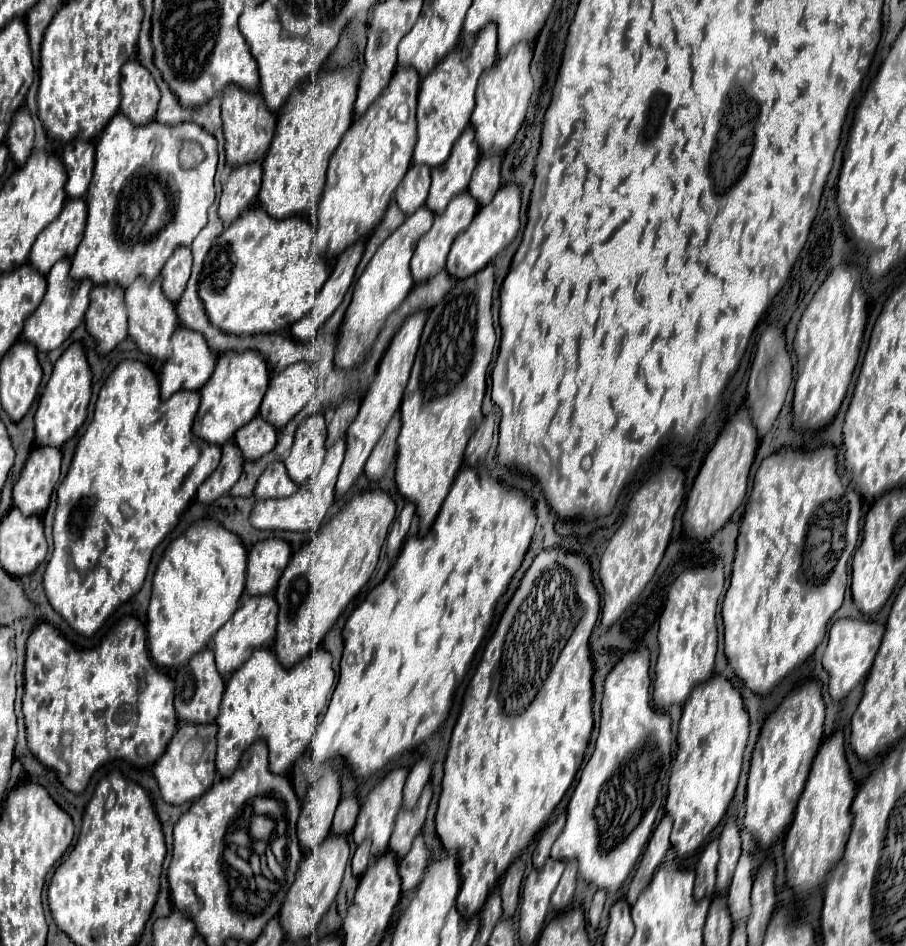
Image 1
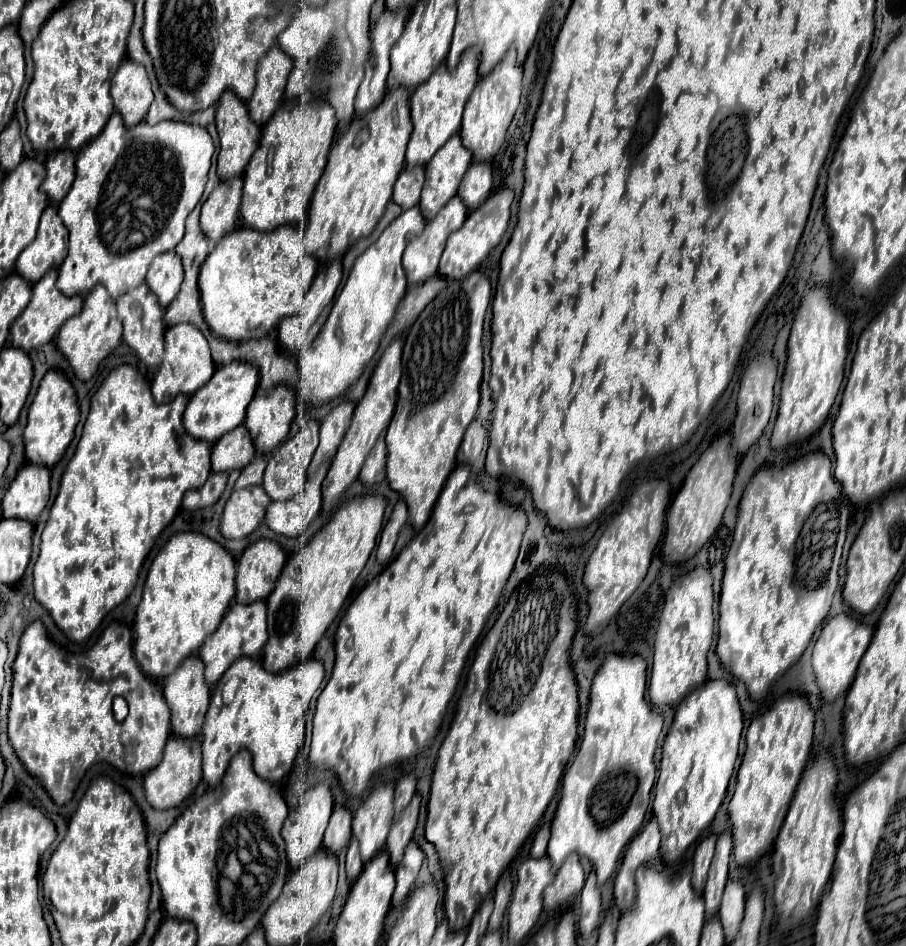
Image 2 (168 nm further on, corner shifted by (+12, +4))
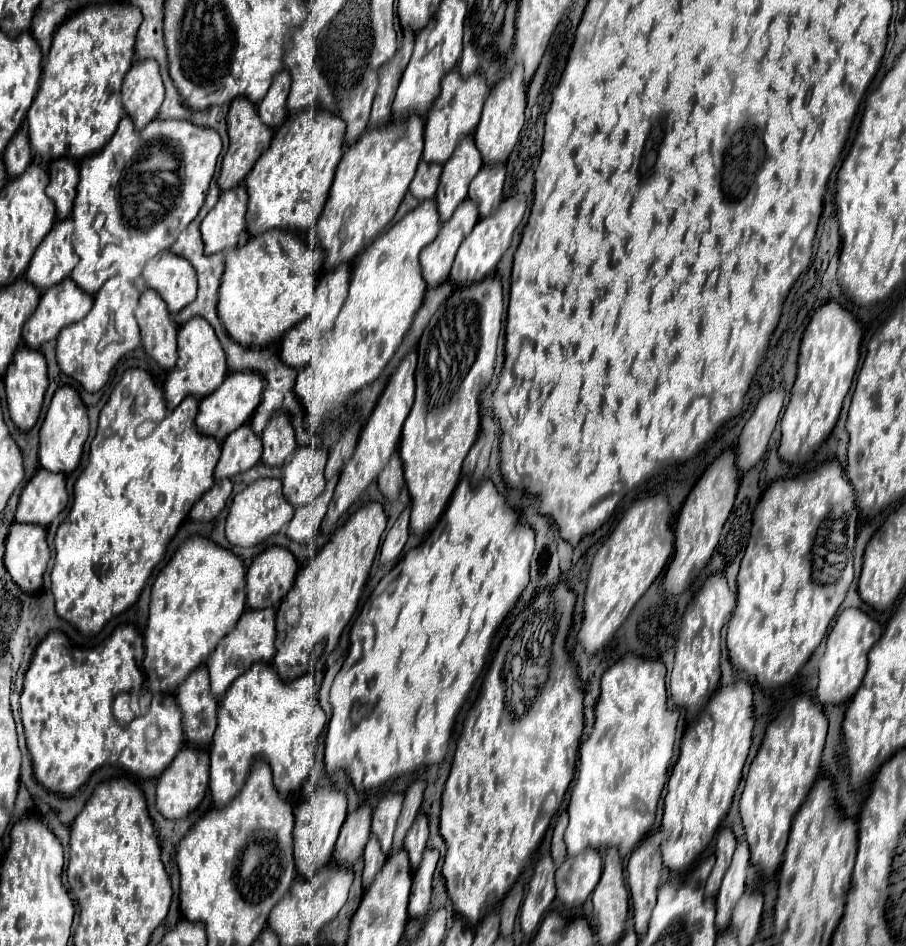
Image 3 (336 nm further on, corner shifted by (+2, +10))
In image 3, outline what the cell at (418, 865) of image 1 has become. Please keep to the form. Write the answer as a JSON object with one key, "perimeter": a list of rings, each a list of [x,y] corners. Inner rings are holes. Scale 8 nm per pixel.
{"perimeter":[[[425,850],[421,866],[413,872],[413,886],[409,896],[409,916],[423,918],[429,910],[429,896],[431,896],[431,878],[439,860],[437,850]]]}

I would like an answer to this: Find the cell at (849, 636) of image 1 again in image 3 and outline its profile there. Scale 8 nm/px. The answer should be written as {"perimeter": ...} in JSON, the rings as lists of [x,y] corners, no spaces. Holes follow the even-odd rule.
{"perimeter":[[[847,608],[837,616],[837,622],[827,638],[827,650],[819,662],[817,700],[821,704],[843,704],[853,698],[867,670],[867,652],[881,638],[881,626],[859,608]]]}

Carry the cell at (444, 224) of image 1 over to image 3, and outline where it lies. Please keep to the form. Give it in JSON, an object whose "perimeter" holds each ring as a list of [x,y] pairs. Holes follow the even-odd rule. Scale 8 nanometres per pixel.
{"perimeter":[[[465,198],[465,202],[461,202],[461,206],[457,206],[457,210],[453,212],[453,218],[449,218],[449,222],[443,222],[437,238],[429,246],[425,246],[425,250],[421,250],[421,272],[429,288],[449,280],[455,252],[461,240],[473,230],[477,220],[477,204]]]}

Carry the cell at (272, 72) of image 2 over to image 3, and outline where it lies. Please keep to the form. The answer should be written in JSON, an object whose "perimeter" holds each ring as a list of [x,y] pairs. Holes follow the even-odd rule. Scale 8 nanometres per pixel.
{"perimeter":[[[279,72],[273,76],[271,88],[267,92],[267,96],[261,100],[259,104],[259,116],[261,120],[269,126],[269,128],[279,128],[283,124],[283,120],[287,118],[287,96],[291,90],[291,78],[289,72]]]}

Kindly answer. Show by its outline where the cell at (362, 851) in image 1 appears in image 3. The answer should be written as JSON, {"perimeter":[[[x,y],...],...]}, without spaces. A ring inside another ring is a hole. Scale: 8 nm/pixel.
{"perimeter":[[[371,834],[369,836],[369,842],[365,846],[365,852],[363,852],[363,860],[365,860],[365,870],[363,870],[363,888],[369,888],[375,874],[381,870],[381,866],[385,864],[385,854],[381,852],[379,848],[379,842],[377,842],[377,836]]]}

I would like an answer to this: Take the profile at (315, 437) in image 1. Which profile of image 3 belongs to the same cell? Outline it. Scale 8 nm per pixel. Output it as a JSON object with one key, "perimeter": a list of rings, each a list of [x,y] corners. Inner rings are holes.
{"perimeter":[[[309,444],[299,446],[293,460],[283,466],[283,494],[291,506],[303,506],[315,500],[323,488],[323,468],[327,462],[327,450],[311,448]]]}

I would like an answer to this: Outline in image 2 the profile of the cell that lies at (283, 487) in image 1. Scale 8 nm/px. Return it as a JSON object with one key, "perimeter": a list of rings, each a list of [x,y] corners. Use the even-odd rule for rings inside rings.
{"perimeter":[[[261,486],[235,490],[221,514],[219,532],[229,540],[239,540],[249,536],[265,520],[269,504],[271,498]]]}

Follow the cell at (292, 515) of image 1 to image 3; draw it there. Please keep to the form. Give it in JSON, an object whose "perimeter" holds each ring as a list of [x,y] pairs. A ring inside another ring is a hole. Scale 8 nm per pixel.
{"perimeter":[[[337,476],[327,480],[327,484],[329,486],[323,490],[323,494],[319,494],[313,502],[309,502],[309,506],[297,506],[293,510],[293,518],[291,518],[289,526],[285,528],[285,534],[291,540],[309,542],[317,534],[317,530],[319,530],[319,526],[323,522],[323,516],[327,512],[329,500],[331,500],[331,490],[337,484]]]}

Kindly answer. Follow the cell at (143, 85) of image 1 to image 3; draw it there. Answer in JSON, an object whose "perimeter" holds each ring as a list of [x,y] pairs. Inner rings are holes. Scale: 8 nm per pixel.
{"perimeter":[[[135,60],[131,70],[123,78],[123,106],[131,116],[137,130],[143,130],[153,118],[157,118],[163,102],[163,80],[159,66],[153,60]]]}

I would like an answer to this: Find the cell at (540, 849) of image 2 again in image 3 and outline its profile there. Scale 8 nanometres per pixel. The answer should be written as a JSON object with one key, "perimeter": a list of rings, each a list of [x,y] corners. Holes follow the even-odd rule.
{"perimeter":[[[561,814],[559,820],[555,822],[553,838],[551,838],[551,856],[557,862],[557,866],[565,860],[565,842],[563,842],[565,828],[567,828],[567,814]]]}

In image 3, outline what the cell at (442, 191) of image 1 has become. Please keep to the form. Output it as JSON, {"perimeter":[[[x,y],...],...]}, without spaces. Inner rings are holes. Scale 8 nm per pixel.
{"perimeter":[[[465,136],[457,144],[451,158],[443,164],[441,182],[435,196],[441,222],[449,220],[455,208],[467,198],[469,182],[475,178],[481,166],[483,166],[481,154],[473,142],[473,136]]]}

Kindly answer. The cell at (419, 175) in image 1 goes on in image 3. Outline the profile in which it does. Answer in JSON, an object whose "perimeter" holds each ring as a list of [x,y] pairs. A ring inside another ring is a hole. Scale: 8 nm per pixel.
{"perimeter":[[[419,162],[417,174],[409,186],[409,192],[417,198],[417,200],[429,200],[435,196],[437,192],[437,184],[439,184],[439,174],[441,174],[441,164],[429,164],[429,162]]]}

